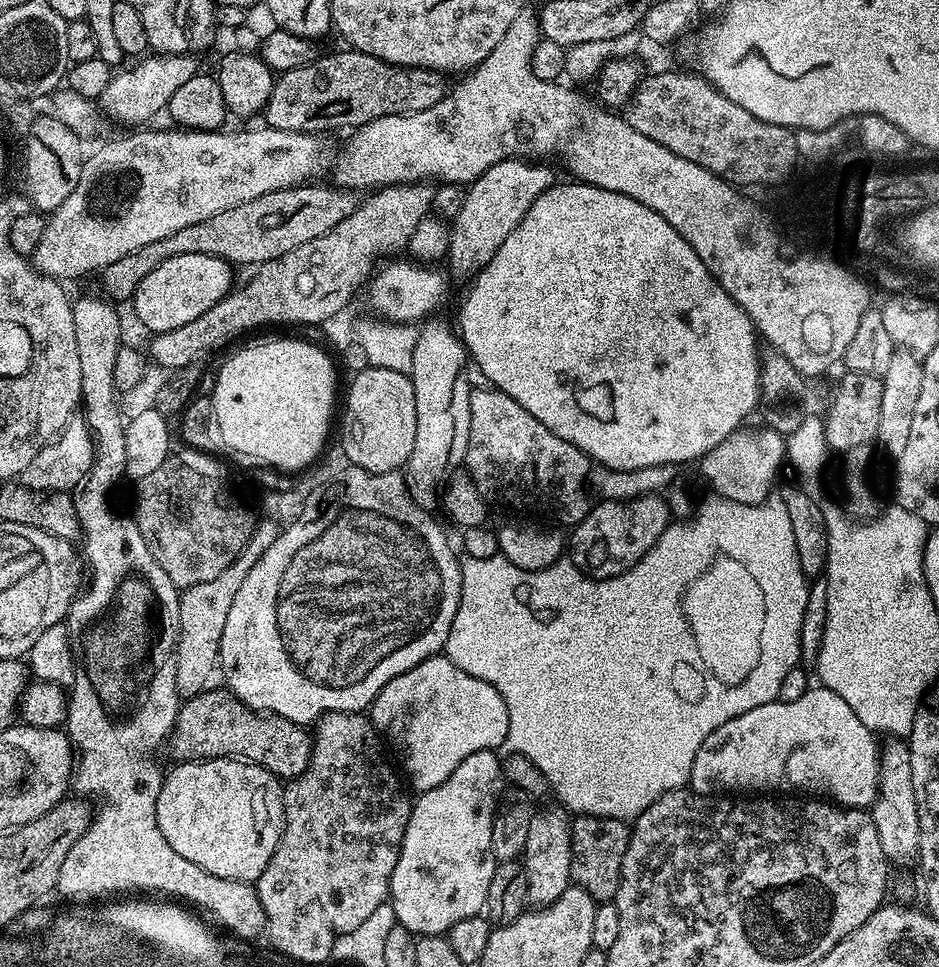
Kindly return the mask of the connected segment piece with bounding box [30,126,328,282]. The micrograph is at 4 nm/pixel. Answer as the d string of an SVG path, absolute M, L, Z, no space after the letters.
M259 126L252 128L249 132L228 132L229 130L217 130L214 132L193 132L191 130L172 130L176 132L144 132L148 130L136 130L133 136L120 136L109 144L104 144L96 153L89 155L84 161L84 169L80 175L78 186L70 190L70 198L62 202L56 211L47 217L42 230L42 242L38 242L38 250L30 257L30 263L36 271L44 276L50 276L53 280L69 282L76 280L79 276L88 276L91 272L99 273L106 266L118 262L118 258L126 258L134 254L134 250L142 250L142 246L150 246L150 242L162 242L162 238L169 234L178 234L186 226L194 226L194 222L206 222L206 218L214 218L222 210L230 210L230 206L238 206L241 202L250 202L271 191L293 188L296 185L307 185L315 181L315 176L324 172L324 159L328 156L328 144L323 135L311 132L287 132L277 128Z

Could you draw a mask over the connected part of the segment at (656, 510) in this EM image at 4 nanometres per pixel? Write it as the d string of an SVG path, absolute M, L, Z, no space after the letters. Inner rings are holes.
M663 495L639 496L633 500L600 500L589 507L587 518L571 529L570 559L580 571L597 580L621 576L658 543L669 523L668 503Z

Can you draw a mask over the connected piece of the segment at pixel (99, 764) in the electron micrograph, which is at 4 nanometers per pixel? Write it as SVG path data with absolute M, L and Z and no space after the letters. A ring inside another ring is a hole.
M103 295L100 296L75 297L72 305L72 313L74 314L74 338L78 338L78 363L82 366L82 390L80 391L82 415L88 421L88 430L94 437L96 456L92 460L91 470L84 477L82 491L79 493L81 496L79 497L77 495L74 500L76 516L80 519L82 541L84 540L82 560L86 565L87 576L86 587L79 593L72 605L70 605L66 617L68 641L72 647L72 661L76 664L76 677L74 678L70 695L68 696L68 715L66 720L69 725L72 723L73 729L71 728L70 739L75 755L78 757L74 764L75 791L77 788L80 791L77 793L84 798L104 796L104 801L101 802L100 808L98 804L98 807L95 809L92 817L92 825L86 830L86 834L82 834L82 838L78 838L78 842L74 842L74 846L70 846L70 854L66 854L66 862L62 862L62 870L58 874L56 892L68 902L72 902L72 894L74 892L100 892L105 898L115 897L112 896L115 892L124 892L120 894L159 894L161 897L171 898L176 902L183 902L185 905L191 906L196 910L205 908L222 927L229 928L233 932L233 934L231 933L233 937L241 936L244 940L252 940L259 932L261 935L267 925L265 912L262 910L261 900L258 898L255 887L252 884L230 882L226 878L218 878L214 874L210 874L210 870L202 870L202 866L194 866L194 862L189 862L186 858L182 858L182 854L178 854L178 850L174 850L174 846L170 846L170 842L166 842L166 838L162 838L162 830L158 830L156 807L158 806L158 794L164 785L166 772L165 769L160 769L160 764L156 761L156 755L160 752L160 743L163 740L165 743L171 737L172 728L176 725L176 715L180 713L180 705L182 703L182 697L180 697L176 689L176 642L180 638L180 592L176 584L170 582L170 578L166 578L166 570L162 570L162 566L158 566L154 554L150 554L150 550L138 530L135 519L128 517L127 520L126 517L119 516L112 509L111 502L108 501L108 491L119 480L122 480L124 476L124 467L126 466L124 425L126 420L123 415L120 417L120 404L116 401L118 399L118 393L114 386L114 358L118 358L122 347L122 341L120 341L120 316L116 313L117 305L109 302Z

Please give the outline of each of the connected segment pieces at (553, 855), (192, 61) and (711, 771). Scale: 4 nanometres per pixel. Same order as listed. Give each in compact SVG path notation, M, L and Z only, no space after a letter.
M567 808L533 811L522 863L526 870L526 898L532 906L553 904L572 884L572 822Z
M148 54L137 59L133 68L121 67L113 71L106 90L103 90L98 99L98 107L109 121L117 120L120 124L136 124L132 126L144 126L147 120L155 118L159 112L167 109L170 98L174 98L178 86L190 82L198 74L196 68L197 57L165 56L163 54Z
M812 686L796 702L784 702L775 699L771 704L754 706L754 710L746 710L746 714L738 714L738 718L730 718L730 722L718 726L718 730L714 730L710 734L710 738L706 738L706 742L702 742L702 746L698 746L698 754L694 754L694 766L690 770L688 784L693 792L703 796L715 796L717 794L772 794L775 793L772 792L775 788L797 788L800 791L797 793L811 794L813 797L823 798L825 801L841 808L868 810L876 803L880 791L880 750L881 745L878 743L877 733L868 729L867 724L858 722L858 714L854 714L854 710L850 710L850 706L846 706L846 701L843 698L838 698L838 694L834 694L829 688Z

